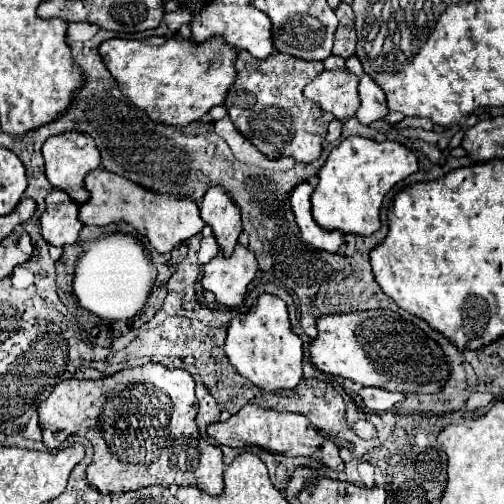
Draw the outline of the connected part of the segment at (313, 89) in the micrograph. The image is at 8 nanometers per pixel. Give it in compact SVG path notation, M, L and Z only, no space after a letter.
M324 69L304 87L304 95L318 103L322 111L334 113L334 117L340 121L354 117L360 105L356 75L352 75L348 69Z

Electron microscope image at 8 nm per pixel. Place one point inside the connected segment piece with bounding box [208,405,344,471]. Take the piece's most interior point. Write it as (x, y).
(290, 434)

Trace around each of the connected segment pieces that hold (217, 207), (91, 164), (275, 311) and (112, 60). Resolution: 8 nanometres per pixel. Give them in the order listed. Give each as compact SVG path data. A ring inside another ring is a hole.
M210 187L200 205L200 215L206 221L206 225L212 227L212 233L222 253L230 257L238 243L238 235L242 233L238 205L222 187Z
M70 131L70 133L62 133L62 135L56 135L56 137L50 137L50 139L46 139L46 143L42 147L42 155L44 155L48 181L56 189L66 191L74 203L82 205L90 197L88 191L84 189L84 177L86 177L88 171L100 167L100 151L96 149L96 145L90 139L90 135L82 135L82 133Z
M260 295L252 311L248 311L244 317L232 319L224 351L234 369L264 391L292 389L302 379L302 339L290 329L286 303L274 295Z
M148 37L148 39L108 39L100 45L100 55L112 77L118 81L120 91L140 109L144 109L154 121L166 125L188 125L198 121L204 113L208 113L216 105L224 105L226 93L234 83L236 71L236 47L224 43L224 39L216 37L204 43L192 43L182 37Z

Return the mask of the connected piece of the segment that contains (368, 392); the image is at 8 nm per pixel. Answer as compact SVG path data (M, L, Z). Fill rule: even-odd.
M362 387L358 391L358 395L362 397L364 405L370 411L388 411L396 403L404 401L404 395L402 393L386 393L384 389L378 389L378 387Z

